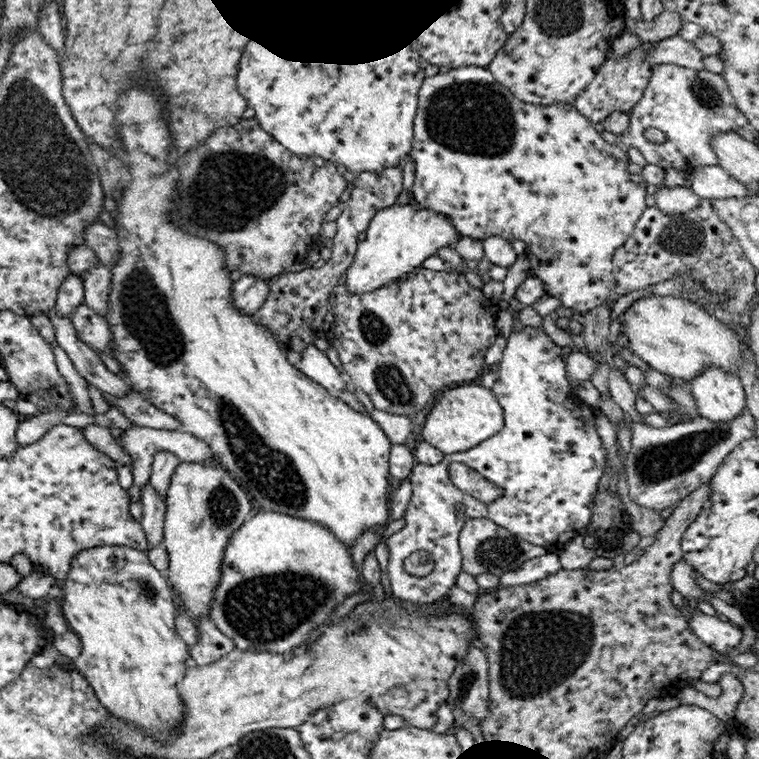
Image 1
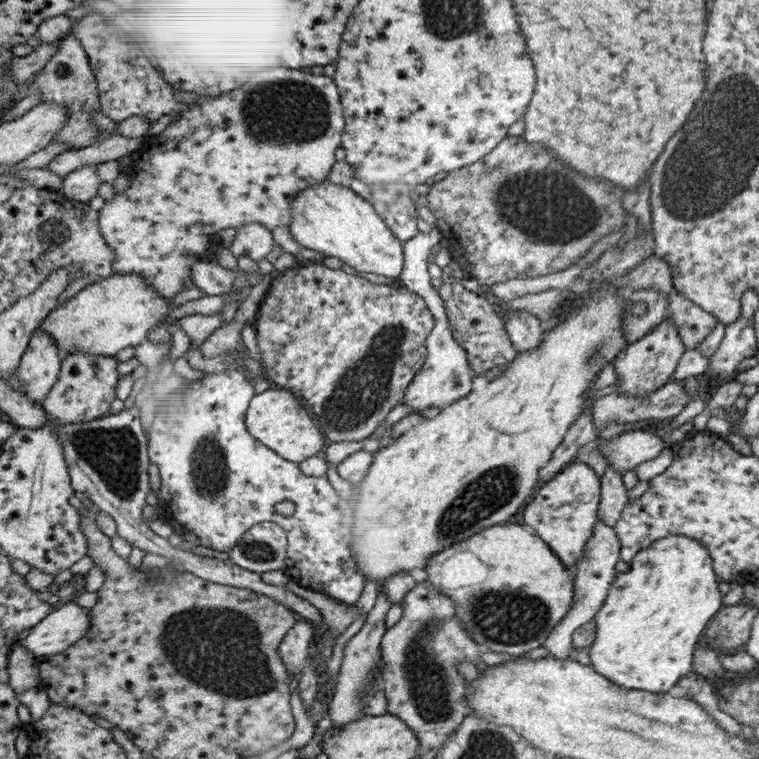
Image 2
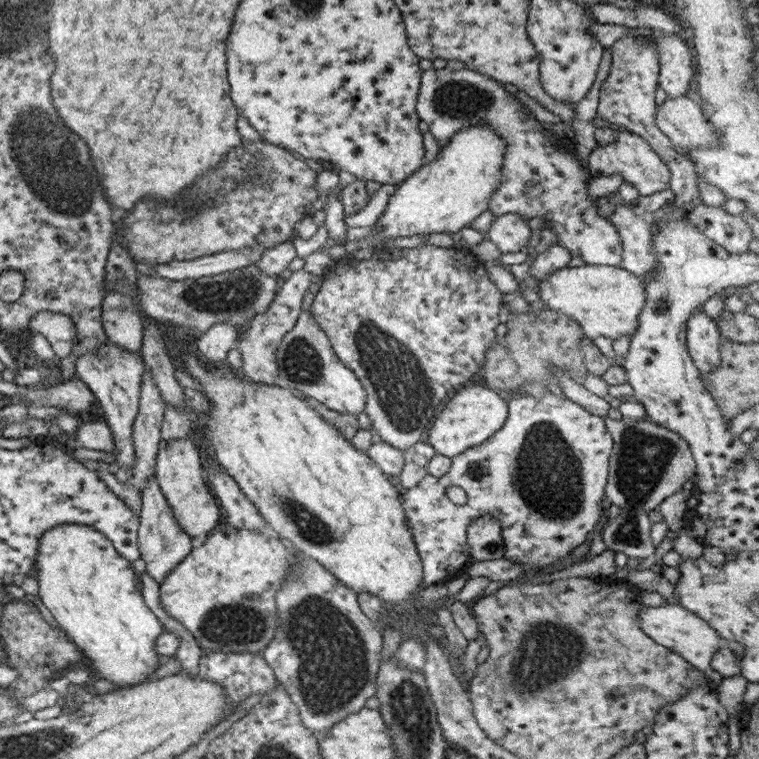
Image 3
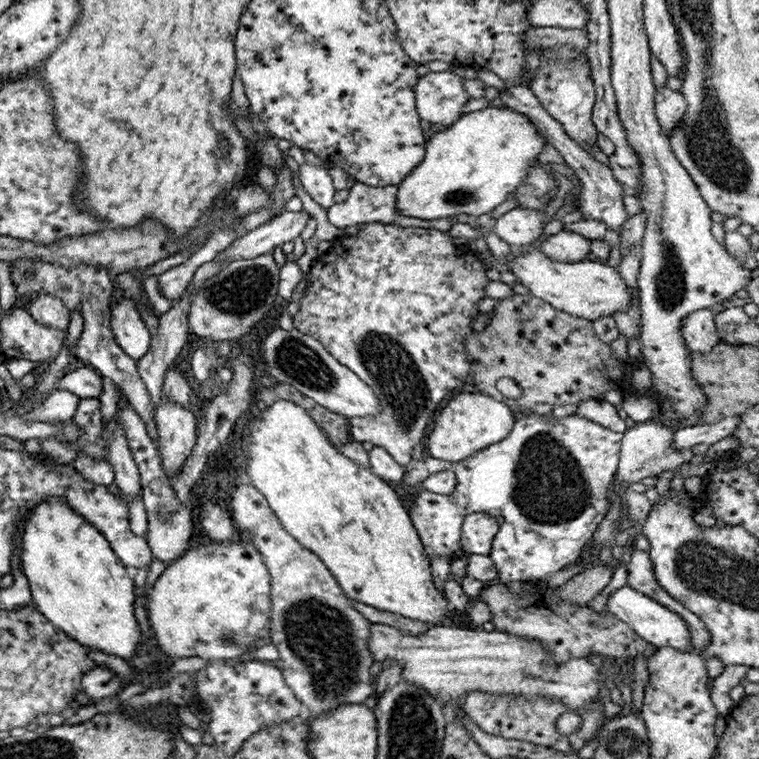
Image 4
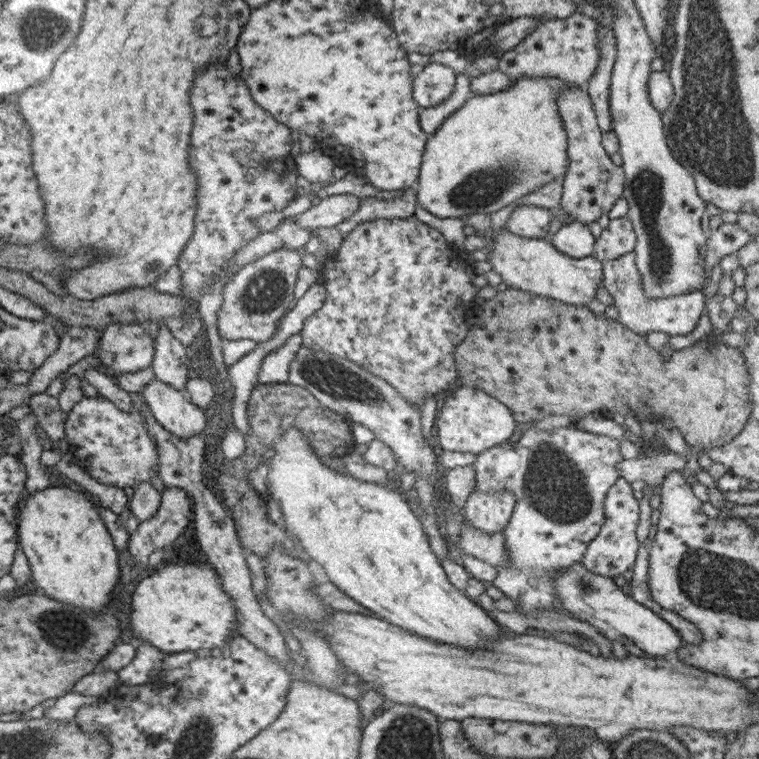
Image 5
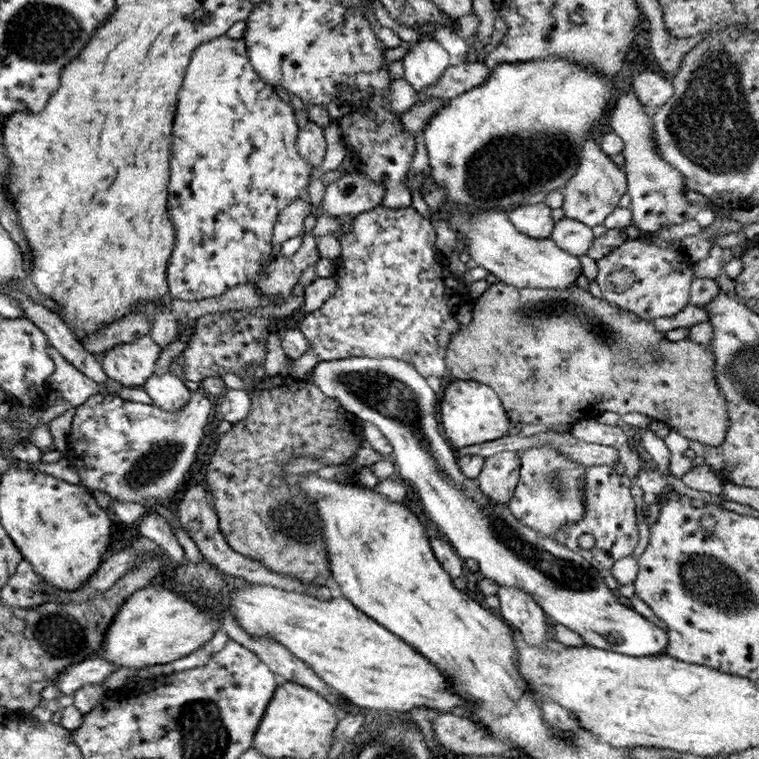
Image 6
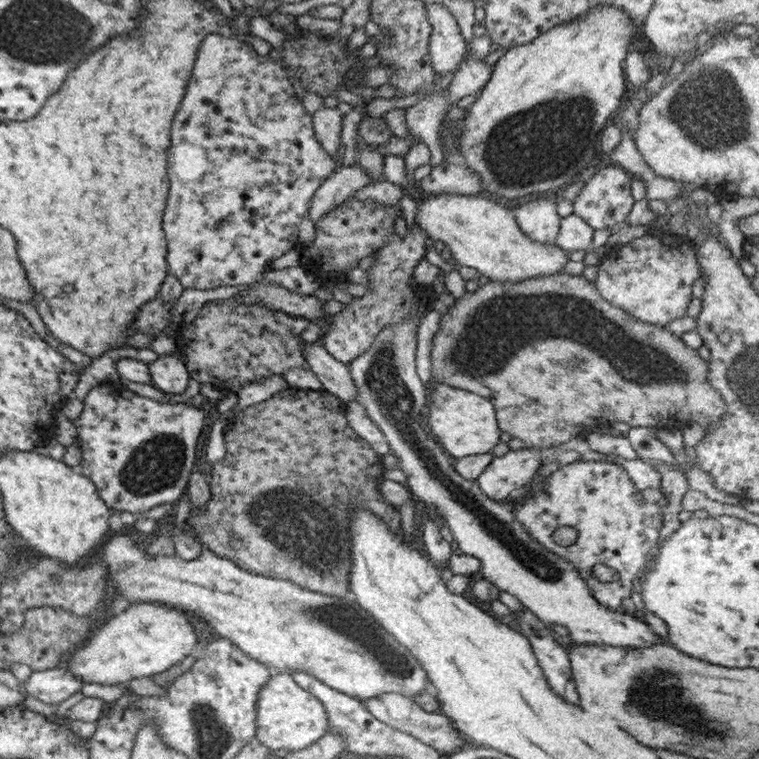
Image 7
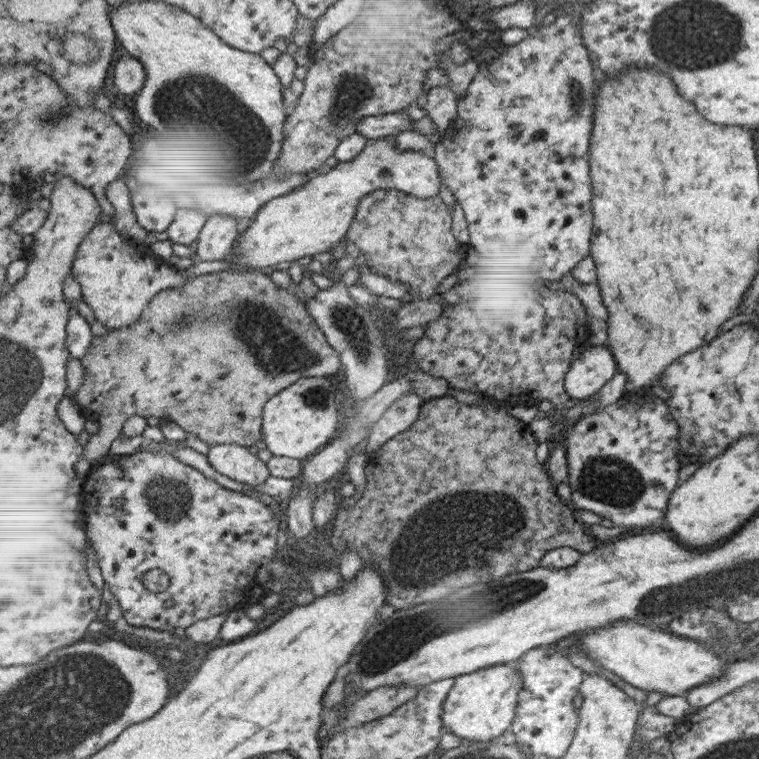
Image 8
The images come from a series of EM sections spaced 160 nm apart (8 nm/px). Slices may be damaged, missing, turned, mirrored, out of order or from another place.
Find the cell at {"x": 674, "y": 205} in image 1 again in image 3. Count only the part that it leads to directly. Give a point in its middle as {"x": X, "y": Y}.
{"x": 630, "y": 156}

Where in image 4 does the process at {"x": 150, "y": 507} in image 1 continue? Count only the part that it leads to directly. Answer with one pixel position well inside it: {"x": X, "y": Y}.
{"x": 172, "y": 327}

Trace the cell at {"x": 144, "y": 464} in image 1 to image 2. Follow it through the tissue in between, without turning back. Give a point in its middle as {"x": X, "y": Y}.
{"x": 631, "y": 449}

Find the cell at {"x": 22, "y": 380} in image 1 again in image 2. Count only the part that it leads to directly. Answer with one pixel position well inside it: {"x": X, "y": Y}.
{"x": 740, "y": 341}

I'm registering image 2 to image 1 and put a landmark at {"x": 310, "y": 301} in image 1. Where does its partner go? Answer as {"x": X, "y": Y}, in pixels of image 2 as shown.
{"x": 452, "y": 316}

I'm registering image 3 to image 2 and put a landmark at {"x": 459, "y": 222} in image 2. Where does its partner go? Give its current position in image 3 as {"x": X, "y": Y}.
{"x": 296, "y": 207}

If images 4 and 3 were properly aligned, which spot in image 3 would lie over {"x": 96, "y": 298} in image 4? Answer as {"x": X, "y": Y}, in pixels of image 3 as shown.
{"x": 87, "y": 303}

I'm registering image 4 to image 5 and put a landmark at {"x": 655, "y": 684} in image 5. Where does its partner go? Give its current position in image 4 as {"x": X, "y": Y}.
{"x": 644, "y": 673}

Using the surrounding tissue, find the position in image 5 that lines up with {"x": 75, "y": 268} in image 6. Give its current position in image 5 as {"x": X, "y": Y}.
{"x": 72, "y": 261}

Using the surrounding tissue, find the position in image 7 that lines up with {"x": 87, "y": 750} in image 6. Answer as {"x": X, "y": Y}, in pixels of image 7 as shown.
{"x": 90, "y": 749}

